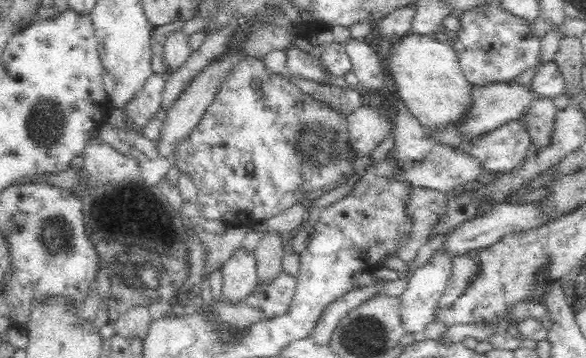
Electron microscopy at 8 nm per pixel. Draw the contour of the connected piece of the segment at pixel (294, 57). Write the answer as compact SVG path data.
M295 46L285 48L283 51L285 51L285 68L292 75L320 83L329 82L324 73L327 70L320 65L321 60Z

